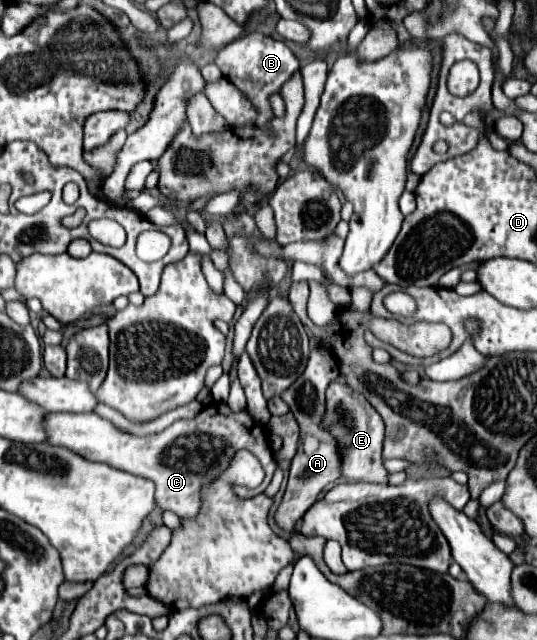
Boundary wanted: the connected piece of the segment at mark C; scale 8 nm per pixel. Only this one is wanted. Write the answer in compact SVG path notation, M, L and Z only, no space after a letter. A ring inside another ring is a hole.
M224 403L206 405L194 419L180 419L162 433L144 437L122 433L96 413L46 413L46 437L50 437L50 445L62 445L88 461L100 461L154 481L156 505L160 509L174 511L178 517L194 517L198 513L202 483L214 481L214 477L228 467L228 461L238 449L252 451L262 463L266 477L256 489L234 487L236 495L250 497L264 493L276 469L276 459L268 447L266 431L254 423L248 411L234 413Z

